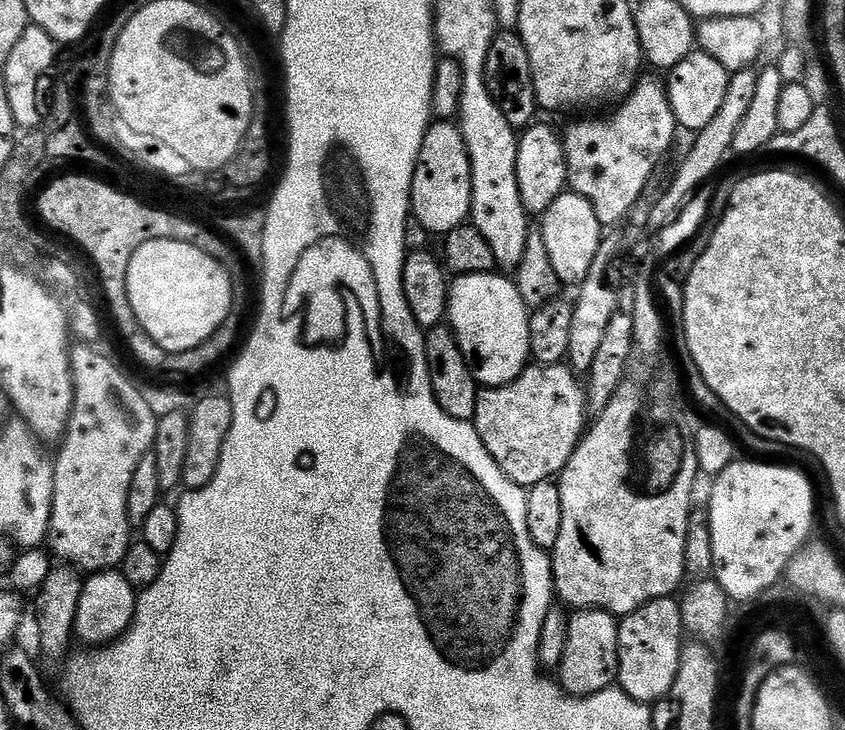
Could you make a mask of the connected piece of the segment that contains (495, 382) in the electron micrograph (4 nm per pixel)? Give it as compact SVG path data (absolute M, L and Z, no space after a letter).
M495 271L453 279L448 289L446 320L456 335L458 346L477 385L484 388L505 388L529 367L532 354L530 309L516 288L515 279Z

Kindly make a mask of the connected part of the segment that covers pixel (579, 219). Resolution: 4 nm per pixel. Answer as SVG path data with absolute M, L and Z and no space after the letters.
M566 190L547 208L539 224L538 238L546 244L554 274L558 274L561 285L583 285L594 265L602 239L602 226L598 222L598 214L594 214L594 206L590 206L590 202L578 193Z

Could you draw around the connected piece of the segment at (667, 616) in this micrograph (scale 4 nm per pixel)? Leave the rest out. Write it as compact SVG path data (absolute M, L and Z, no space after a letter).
M672 596L651 600L619 621L620 674L619 687L630 698L649 706L665 699L674 686L680 665L680 650L686 643L686 633L680 605Z

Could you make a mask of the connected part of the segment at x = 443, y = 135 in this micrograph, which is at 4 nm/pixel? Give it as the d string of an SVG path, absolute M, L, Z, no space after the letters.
M436 122L424 135L422 150L418 154L418 162L414 170L412 183L411 215L425 227L429 234L447 234L461 227L472 215L472 160L468 157L468 147L459 127L452 122Z

